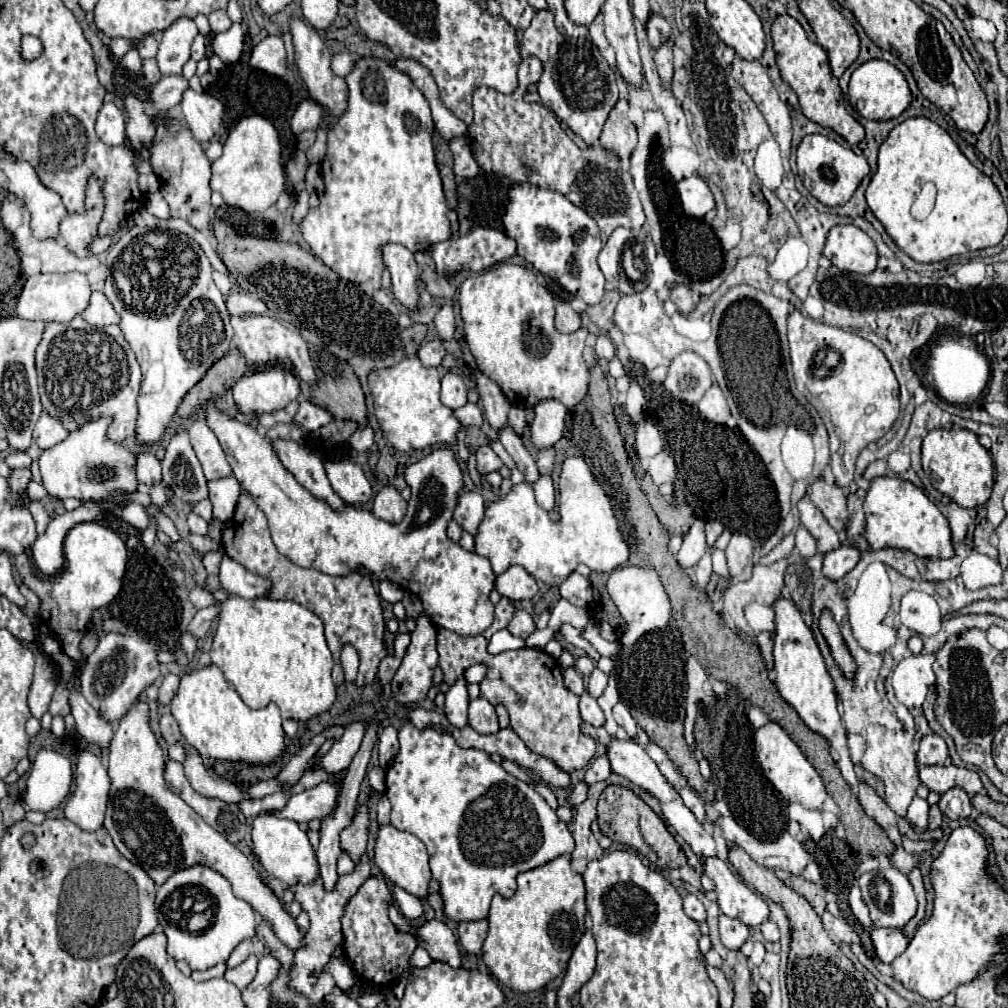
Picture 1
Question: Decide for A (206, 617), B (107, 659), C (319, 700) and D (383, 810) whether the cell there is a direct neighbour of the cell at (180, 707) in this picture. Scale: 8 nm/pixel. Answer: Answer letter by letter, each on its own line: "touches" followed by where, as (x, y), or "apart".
A: apart
B: apart
C: touches (240, 695)
D: apart

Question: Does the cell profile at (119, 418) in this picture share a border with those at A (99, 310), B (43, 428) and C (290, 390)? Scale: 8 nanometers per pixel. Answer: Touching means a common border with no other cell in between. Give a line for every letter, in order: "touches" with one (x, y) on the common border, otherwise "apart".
A: touches (95, 325)
B: touches (57, 419)
C: apart

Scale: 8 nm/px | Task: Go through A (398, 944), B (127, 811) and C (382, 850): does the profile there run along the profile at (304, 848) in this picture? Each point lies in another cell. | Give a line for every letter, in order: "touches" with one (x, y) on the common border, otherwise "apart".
A: apart
B: touches (257, 865)
C: apart

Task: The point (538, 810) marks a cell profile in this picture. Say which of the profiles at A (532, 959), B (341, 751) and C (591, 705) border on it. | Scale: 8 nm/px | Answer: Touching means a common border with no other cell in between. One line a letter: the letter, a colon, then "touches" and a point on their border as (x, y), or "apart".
A: touches (516, 882)
B: apart
C: apart

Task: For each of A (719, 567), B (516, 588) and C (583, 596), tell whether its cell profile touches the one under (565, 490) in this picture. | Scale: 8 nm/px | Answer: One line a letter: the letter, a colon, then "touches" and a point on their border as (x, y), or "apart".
A: apart
B: touches (524, 569)
C: touches (567, 577)

